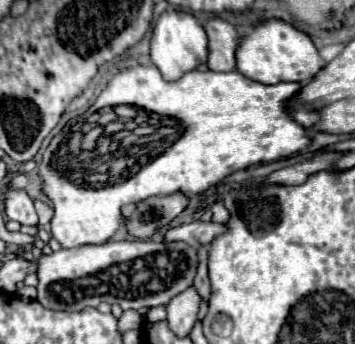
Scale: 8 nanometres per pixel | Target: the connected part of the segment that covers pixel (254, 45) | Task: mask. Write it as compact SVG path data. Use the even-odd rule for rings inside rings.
M270 19L260 21L248 35L244 35L236 47L236 69L258 83L274 85L280 81L292 81L292 83L306 83L322 69L326 61L318 55L314 43L306 33L294 29L290 23Z

